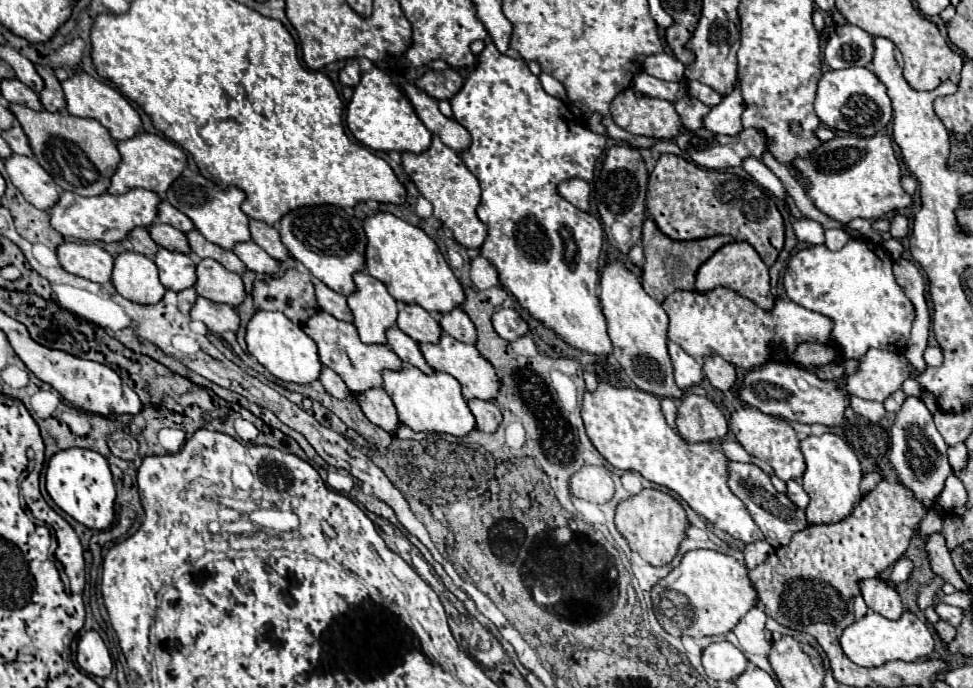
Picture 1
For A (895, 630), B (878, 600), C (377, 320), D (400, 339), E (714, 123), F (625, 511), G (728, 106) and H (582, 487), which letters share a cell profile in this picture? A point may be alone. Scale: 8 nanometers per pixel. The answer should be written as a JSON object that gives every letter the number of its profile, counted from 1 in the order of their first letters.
{"A":1,"B":2,"C":3,"D":4,"E":5,"F":6,"G":5,"H":7}

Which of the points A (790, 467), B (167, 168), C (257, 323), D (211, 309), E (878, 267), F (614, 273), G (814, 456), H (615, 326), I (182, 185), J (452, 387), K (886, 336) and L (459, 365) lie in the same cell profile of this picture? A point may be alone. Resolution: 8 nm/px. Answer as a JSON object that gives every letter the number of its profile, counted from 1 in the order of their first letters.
{"A":1,"B":2,"C":3,"D":4,"E":5,"F":6,"G":7,"H":6,"I":8,"J":9,"K":5,"L":10}

